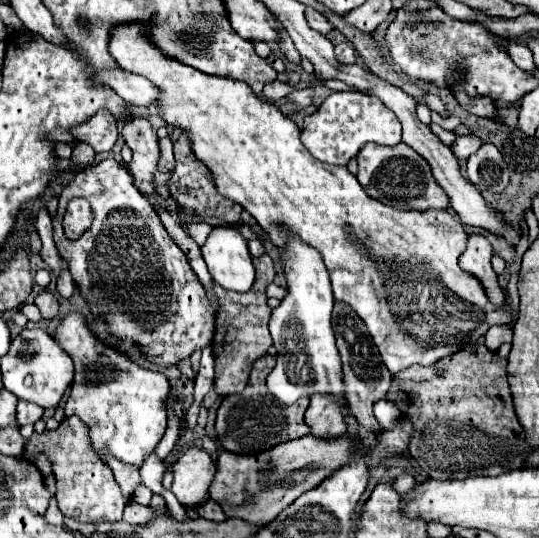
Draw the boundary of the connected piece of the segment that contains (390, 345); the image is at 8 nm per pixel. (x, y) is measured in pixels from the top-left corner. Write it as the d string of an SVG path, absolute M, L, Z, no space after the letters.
M139 25L117 27L111 33L109 51L123 71L143 75L161 89L159 113L163 119L189 131L193 151L211 169L219 193L247 209L273 245L285 249L289 237L297 237L319 251L331 275L335 299L349 305L363 319L383 363L393 375L411 365L429 367L437 363L437 359L469 345L477 329L507 325L511 321L509 307L503 305L497 309L485 297L481 283L457 265L459 255L465 251L467 233L447 209L407 211L371 199L347 167L327 165L315 159L301 143L299 127L275 105L263 103L241 81L205 75L169 59L147 41Z

